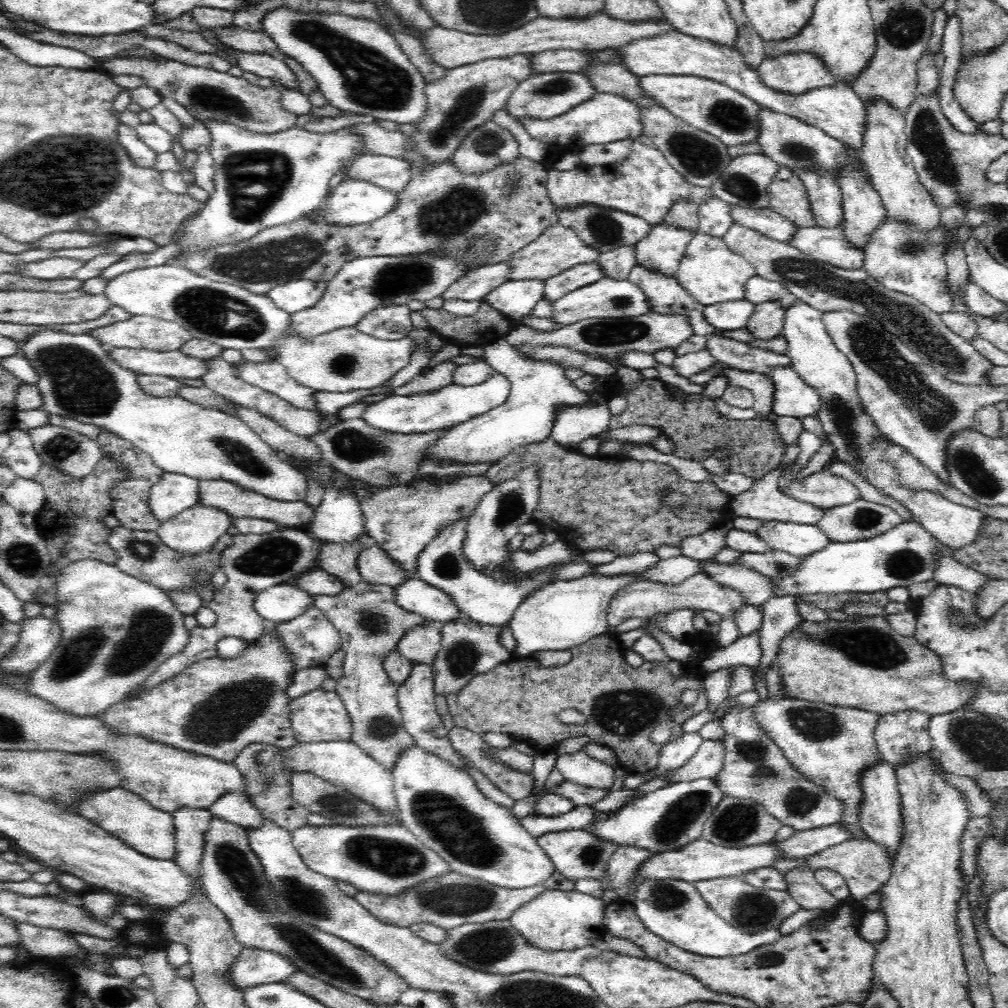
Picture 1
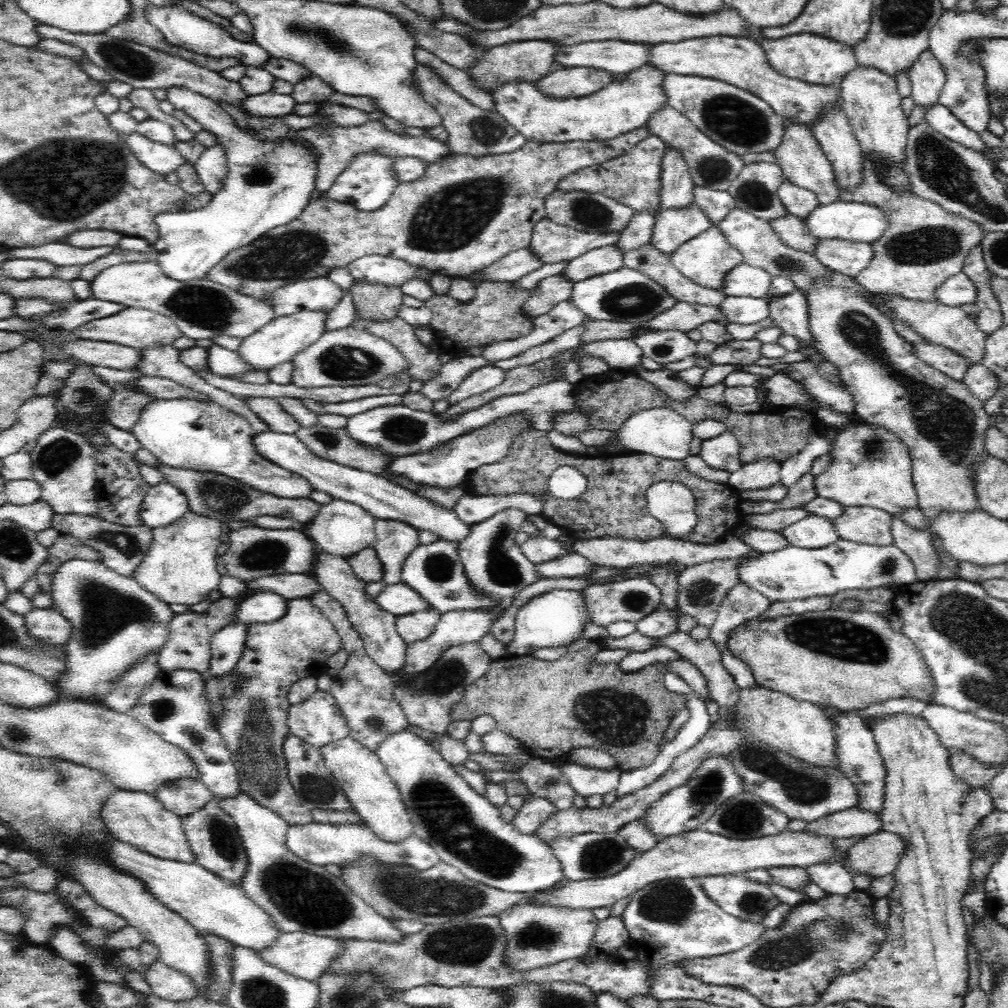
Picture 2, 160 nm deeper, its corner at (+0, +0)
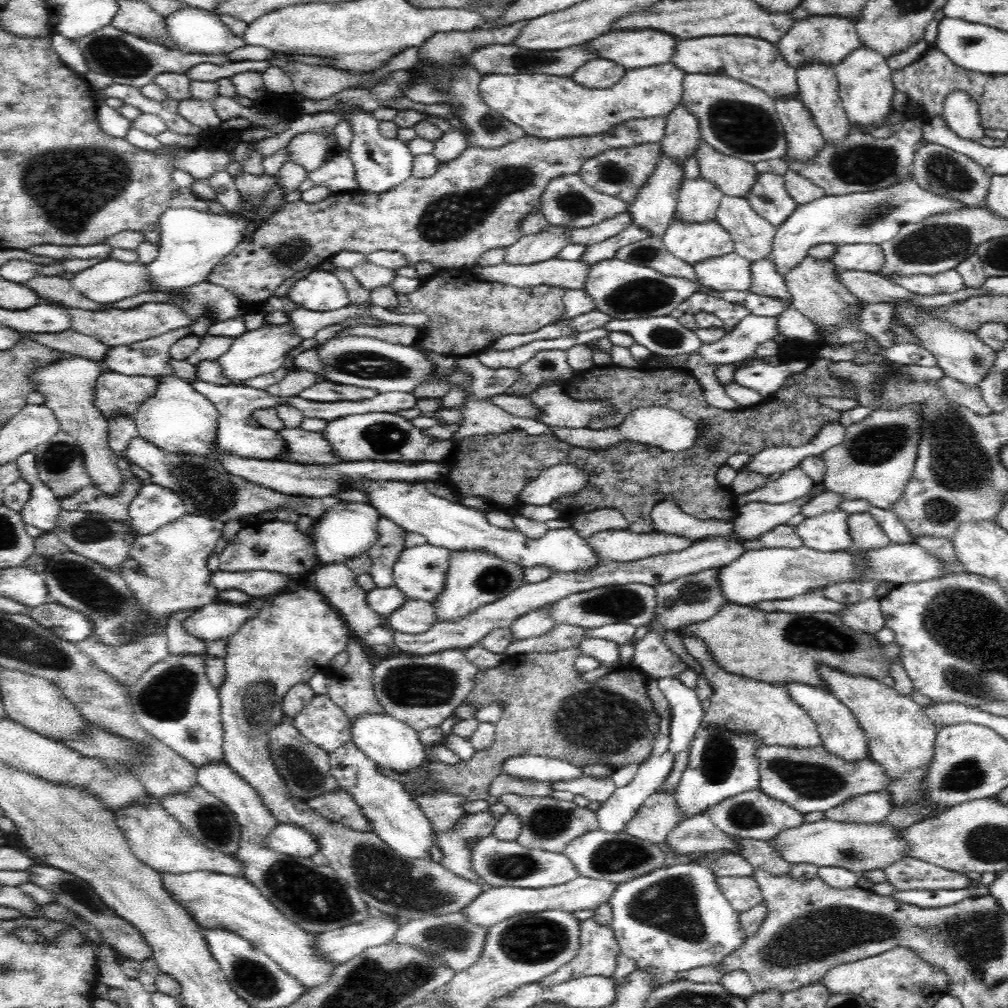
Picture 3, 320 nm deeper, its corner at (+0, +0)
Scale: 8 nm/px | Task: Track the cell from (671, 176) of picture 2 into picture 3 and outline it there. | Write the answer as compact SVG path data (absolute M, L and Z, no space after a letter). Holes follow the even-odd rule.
M680 101L666 116L666 130L663 140L660 142L662 153L676 159L683 168L683 162L694 154L701 141L698 117Z

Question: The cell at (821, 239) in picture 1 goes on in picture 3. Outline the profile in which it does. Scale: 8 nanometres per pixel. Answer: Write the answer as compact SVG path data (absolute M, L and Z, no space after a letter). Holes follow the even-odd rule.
M845 244L836 248L832 261L840 269L880 273L885 258L879 244Z

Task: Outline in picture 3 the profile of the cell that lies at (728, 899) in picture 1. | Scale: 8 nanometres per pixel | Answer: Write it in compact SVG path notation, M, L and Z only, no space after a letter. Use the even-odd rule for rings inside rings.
M723 876L716 881L738 915L763 902L761 888L752 877Z

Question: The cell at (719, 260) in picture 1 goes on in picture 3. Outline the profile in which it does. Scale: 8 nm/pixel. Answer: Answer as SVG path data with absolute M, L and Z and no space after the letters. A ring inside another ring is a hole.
M673 217L662 237L668 252L686 261L686 263L690 263L692 266L701 260L734 251L734 241L730 233L716 219L692 223Z

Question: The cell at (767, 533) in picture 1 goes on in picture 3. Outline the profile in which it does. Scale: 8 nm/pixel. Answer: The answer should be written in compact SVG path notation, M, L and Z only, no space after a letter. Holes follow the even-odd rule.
M838 509L806 517L795 529L808 548L830 552L853 547L849 527L849 514Z

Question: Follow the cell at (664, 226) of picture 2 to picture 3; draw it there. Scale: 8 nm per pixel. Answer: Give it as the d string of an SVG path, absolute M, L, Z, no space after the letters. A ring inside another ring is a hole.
M683 179L674 217L688 222L716 219L720 200L725 194L708 179Z

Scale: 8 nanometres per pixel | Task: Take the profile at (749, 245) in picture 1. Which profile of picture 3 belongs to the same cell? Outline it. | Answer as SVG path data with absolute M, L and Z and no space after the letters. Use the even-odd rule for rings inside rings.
M722 196L716 220L730 233L734 251L750 262L768 259L776 228L752 209L748 199Z

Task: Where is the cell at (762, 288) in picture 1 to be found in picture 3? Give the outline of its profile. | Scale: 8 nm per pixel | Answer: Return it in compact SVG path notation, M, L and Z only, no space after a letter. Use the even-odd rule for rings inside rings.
M736 251L713 256L693 264L697 280L714 291L749 292L751 262Z

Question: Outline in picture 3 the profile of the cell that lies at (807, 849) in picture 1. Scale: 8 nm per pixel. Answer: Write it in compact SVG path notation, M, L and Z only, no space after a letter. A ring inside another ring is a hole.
M889 790L853 796L846 803L825 812L826 820L880 824L887 820L893 806Z

